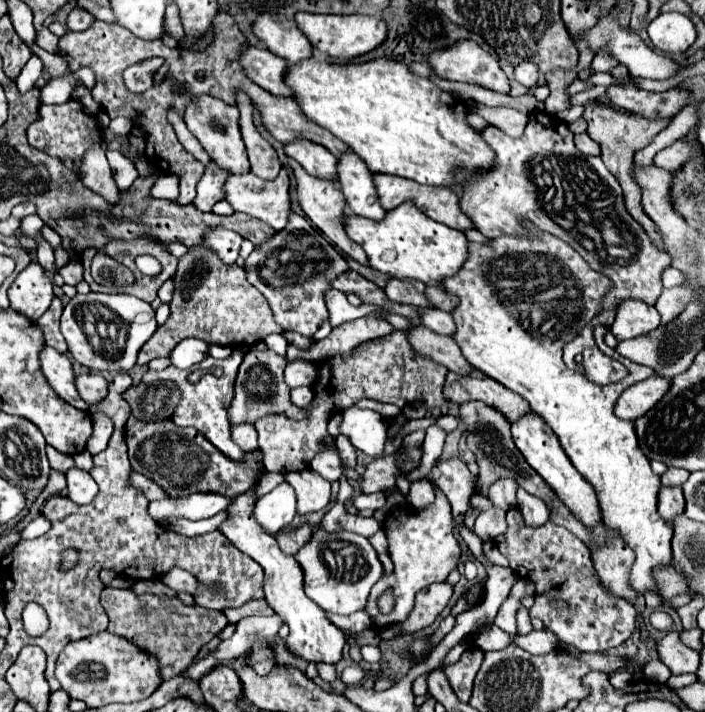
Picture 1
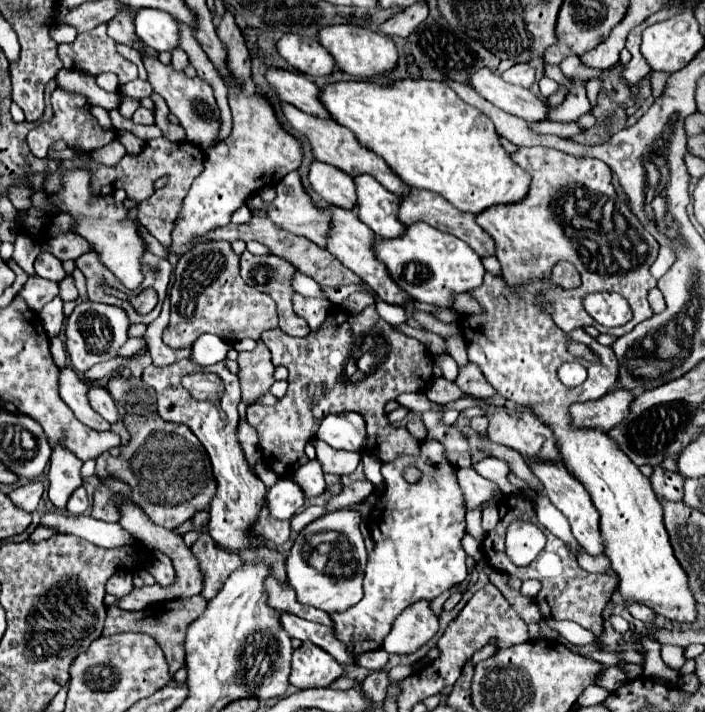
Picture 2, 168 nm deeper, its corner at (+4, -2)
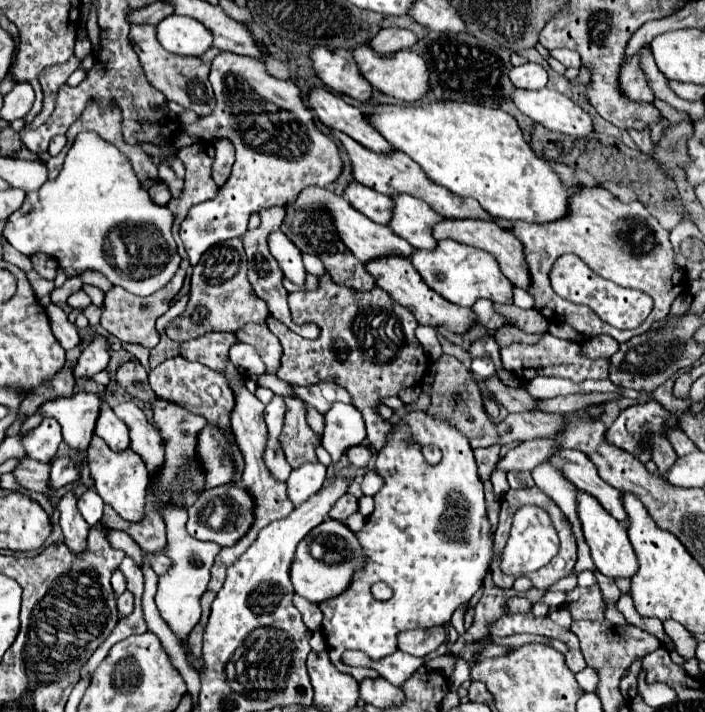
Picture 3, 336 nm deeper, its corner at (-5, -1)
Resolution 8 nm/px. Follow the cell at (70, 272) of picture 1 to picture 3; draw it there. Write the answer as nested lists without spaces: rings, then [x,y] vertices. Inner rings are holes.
[[[79,290],[79,292],[71,294],[67,302],[69,302],[69,306],[71,306],[71,308],[85,308],[85,306],[89,306],[89,304],[91,304],[91,298],[89,298],[83,290]]]

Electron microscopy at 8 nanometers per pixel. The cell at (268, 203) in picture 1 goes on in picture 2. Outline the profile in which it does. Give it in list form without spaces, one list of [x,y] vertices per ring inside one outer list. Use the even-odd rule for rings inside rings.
[[[296,171],[288,173],[278,185],[276,185],[276,199],[272,203],[264,203],[260,199],[260,195],[250,195],[246,197],[246,207],[250,211],[262,211],[276,227],[288,231],[288,233],[294,233],[294,235],[302,235],[310,241],[314,241],[316,245],[322,245],[326,247],[326,231],[328,231],[328,221],[330,221],[330,215],[326,215],[326,211],[322,209],[316,209],[316,205],[310,201],[310,197],[304,193],[302,189],[302,183],[300,183],[300,175]]]

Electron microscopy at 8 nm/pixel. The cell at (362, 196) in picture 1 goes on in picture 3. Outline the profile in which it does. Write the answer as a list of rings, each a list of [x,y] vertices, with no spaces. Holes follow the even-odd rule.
[[[403,194],[399,198],[393,198],[393,220],[389,226],[413,248],[435,250],[437,240],[433,238],[431,232],[433,226],[441,220],[443,220],[441,214],[437,214],[431,206],[413,196]]]

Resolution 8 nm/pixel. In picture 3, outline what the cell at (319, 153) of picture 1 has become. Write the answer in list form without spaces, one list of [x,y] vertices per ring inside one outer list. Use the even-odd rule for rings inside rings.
[[[351,182],[349,188],[345,190],[345,196],[351,202],[351,206],[355,206],[355,210],[365,214],[373,222],[377,222],[377,224],[391,222],[391,212],[393,212],[391,198],[387,198],[371,188],[359,186],[359,182]]]

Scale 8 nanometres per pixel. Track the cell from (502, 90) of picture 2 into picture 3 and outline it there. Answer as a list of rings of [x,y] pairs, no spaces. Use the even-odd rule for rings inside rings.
[[[515,90],[513,102],[523,114],[553,132],[569,134],[575,138],[587,138],[589,134],[593,134],[591,116],[581,110],[579,104],[557,90]]]

